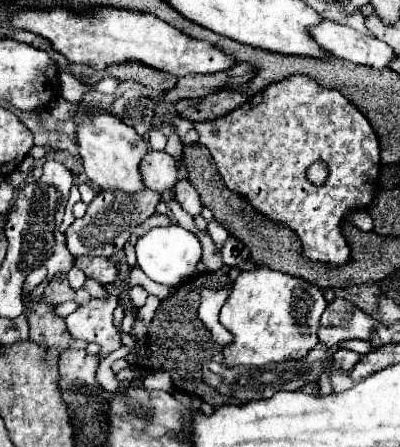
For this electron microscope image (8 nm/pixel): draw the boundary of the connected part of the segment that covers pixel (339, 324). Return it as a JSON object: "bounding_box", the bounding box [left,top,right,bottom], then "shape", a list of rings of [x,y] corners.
{"bounding_box":[318,299,372,345],"shape":[[[334,299],[328,303],[326,311],[320,317],[318,339],[326,345],[336,345],[346,339],[366,339],[372,331],[372,317],[358,309],[354,303],[344,299]]]}

